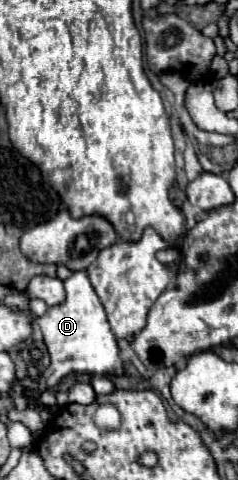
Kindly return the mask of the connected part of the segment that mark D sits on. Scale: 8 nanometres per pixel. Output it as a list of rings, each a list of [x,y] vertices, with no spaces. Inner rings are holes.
[[[75,271],[65,281],[65,303],[51,307],[43,317],[35,317],[34,323],[43,331],[47,353],[51,357],[49,367],[43,371],[39,391],[51,389],[59,383],[61,377],[69,373],[89,373],[89,375],[121,375],[123,361],[119,357],[117,341],[109,329],[105,309],[91,287],[85,271]]]

